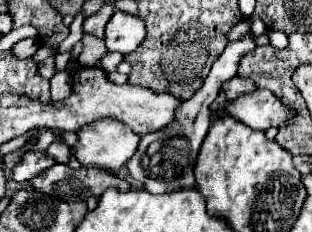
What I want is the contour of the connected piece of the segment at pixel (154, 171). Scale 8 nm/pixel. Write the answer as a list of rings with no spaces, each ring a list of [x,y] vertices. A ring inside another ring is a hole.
[[[247,33],[237,41],[227,43],[225,51],[221,53],[221,57],[213,63],[205,83],[201,85],[201,89],[189,97],[189,101],[183,101],[181,111],[177,111],[177,123],[155,131],[153,135],[145,135],[141,137],[139,149],[133,155],[133,159],[129,159],[127,169],[131,173],[133,179],[137,179],[139,183],[143,183],[143,187],[149,193],[171,193],[171,191],[179,191],[179,189],[193,189],[195,187],[195,175],[193,175],[193,167],[195,167],[195,159],[199,155],[199,147],[211,127],[209,121],[209,109],[211,103],[217,99],[221,87],[237,73],[237,65],[239,59],[245,53],[251,53],[255,49],[255,35]]]

